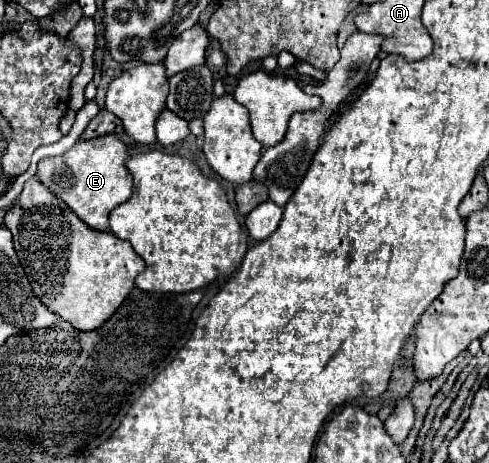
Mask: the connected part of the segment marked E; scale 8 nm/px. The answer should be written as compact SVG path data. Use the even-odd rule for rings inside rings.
M116 136L80 140L62 156L44 158L38 164L36 178L94 230L108 230L108 214L132 194L132 176L126 170L126 146Z

